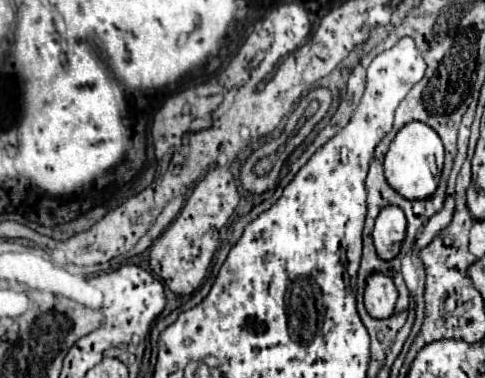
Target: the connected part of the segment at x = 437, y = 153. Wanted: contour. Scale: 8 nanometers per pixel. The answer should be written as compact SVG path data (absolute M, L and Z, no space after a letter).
M405 124L385 154L385 180L389 186L407 200L427 200L437 190L437 178L443 170L443 144L433 128L427 124Z

